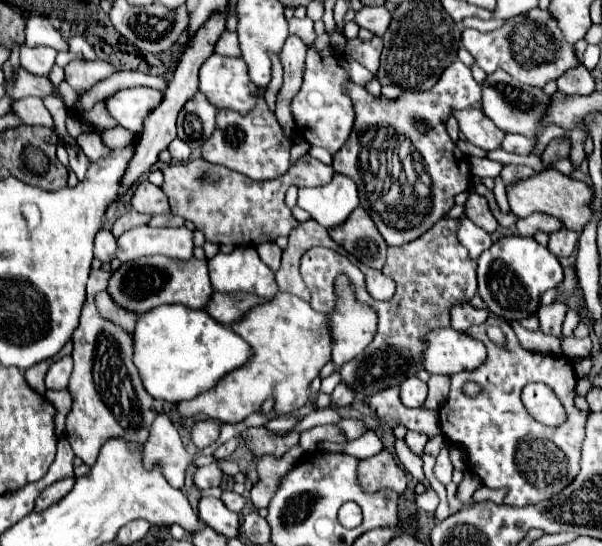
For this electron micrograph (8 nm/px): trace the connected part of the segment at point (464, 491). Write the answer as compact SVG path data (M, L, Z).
M464 477L462 483L458 485L458 493L456 493L456 497L458 497L462 503L468 503L468 501L472 501L474 491L480 489L480 487L482 487L482 481L480 481L478 477Z

